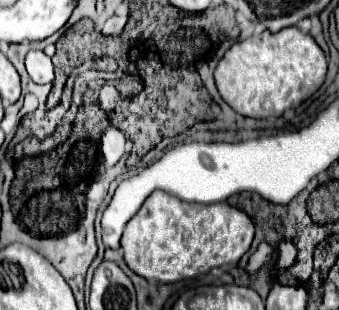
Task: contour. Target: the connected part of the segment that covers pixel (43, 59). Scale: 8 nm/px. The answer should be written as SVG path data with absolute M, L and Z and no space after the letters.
M30 50L26 56L26 70L30 78L38 84L48 84L54 80L54 66L44 50Z

